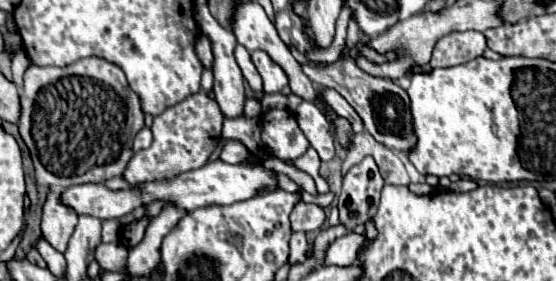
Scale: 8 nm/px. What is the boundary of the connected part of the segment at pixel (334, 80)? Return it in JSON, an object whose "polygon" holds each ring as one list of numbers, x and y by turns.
{"polygon":[[351,17,348,23,347,37,345,49,343,49,343,57,339,57,335,63,329,63,325,67,317,67,317,65,309,65,303,63,305,75,311,77,311,81,315,85,321,87,329,87,335,89,339,95,343,95,347,99,347,103,359,113,359,117,365,123,365,129,383,145,387,147,395,147,401,151,409,151,415,147,415,133,413,133,413,123,411,123,411,111,409,111,409,95,405,93,405,89,401,89,399,85,395,85,389,79,379,79,373,75,367,75,365,71,361,71,351,59,347,59,347,51,351,49,360,37,361,30,357,25,354,17]]}

